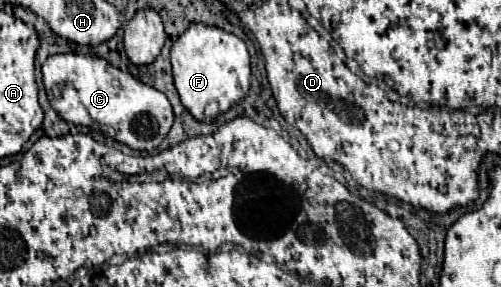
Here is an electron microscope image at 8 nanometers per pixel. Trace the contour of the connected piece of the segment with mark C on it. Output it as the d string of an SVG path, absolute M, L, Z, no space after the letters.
M76 53L50 55L42 63L42 81L50 105L60 119L100 131L136 151L154 151L174 123L172 105L164 93L140 83L130 73L114 69L98 57Z

